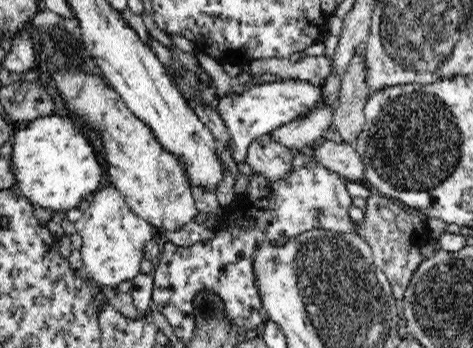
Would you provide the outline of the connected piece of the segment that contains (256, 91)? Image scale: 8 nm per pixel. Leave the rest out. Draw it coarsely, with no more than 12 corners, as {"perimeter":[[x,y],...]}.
{"perimeter":[[277,79],[220,98],[231,156],[322,107],[320,86]]}

